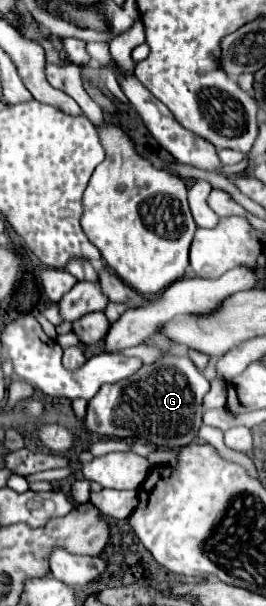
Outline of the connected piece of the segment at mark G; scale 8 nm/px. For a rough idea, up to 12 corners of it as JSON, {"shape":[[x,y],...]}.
{"shape":[[166,356],[100,386],[88,432],[184,448],[210,384]]}

